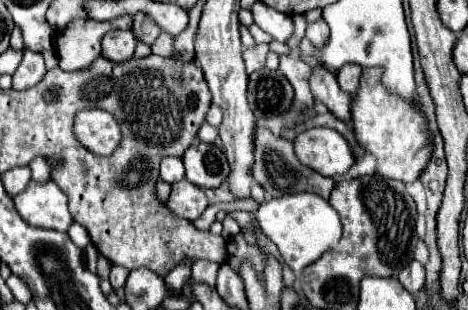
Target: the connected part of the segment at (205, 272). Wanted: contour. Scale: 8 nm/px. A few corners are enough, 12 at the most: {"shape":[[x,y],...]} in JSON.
{"shape":[[198,261],[192,277],[198,283],[216,285],[220,265]]}

